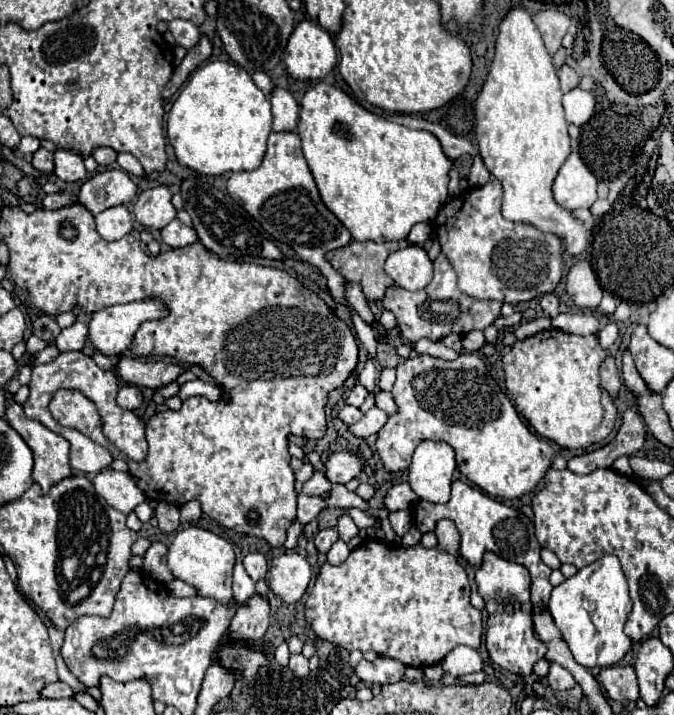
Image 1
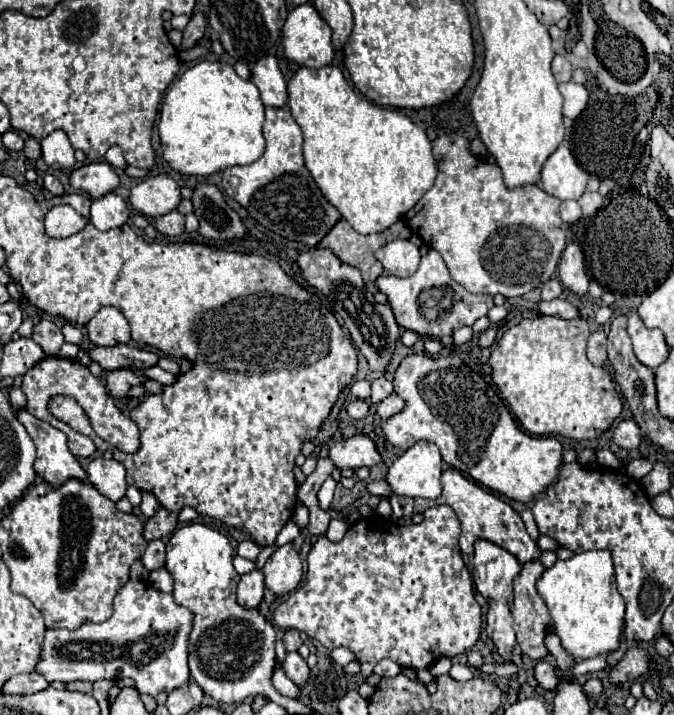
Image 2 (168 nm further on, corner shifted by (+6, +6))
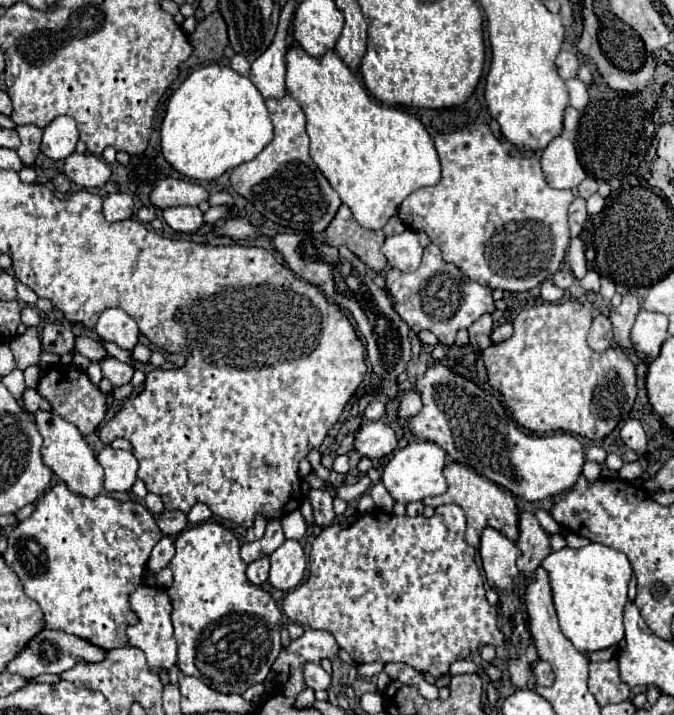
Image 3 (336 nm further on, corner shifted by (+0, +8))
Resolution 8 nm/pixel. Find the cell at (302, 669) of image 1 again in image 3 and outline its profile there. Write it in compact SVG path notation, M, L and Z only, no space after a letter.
M308 664L304 666L304 682L314 690L326 690L330 686L330 674L320 664Z

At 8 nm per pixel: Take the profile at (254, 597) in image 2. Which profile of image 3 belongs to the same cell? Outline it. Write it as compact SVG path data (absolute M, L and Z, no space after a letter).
M262 556L262 558L258 558L258 560L254 560L254 562L248 564L246 574L248 574L250 582L254 582L254 584L260 586L260 584L264 584L268 580L268 570L270 570L268 556Z

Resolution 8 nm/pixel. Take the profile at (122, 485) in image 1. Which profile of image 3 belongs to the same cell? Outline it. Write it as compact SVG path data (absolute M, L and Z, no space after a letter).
M106 446L98 454L98 462L104 468L104 488L108 492L128 492L136 482L138 460L132 452Z

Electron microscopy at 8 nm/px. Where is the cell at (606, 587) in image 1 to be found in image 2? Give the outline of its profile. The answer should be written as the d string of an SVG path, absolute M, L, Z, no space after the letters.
M590 550L590 552L574 554L570 560L558 560L552 568L544 570L536 588L550 610L550 616L556 626L556 634L564 650L572 654L576 660L596 658L600 654L610 654L620 648L622 622L624 622L624 600L616 590L614 566L612 566L612 558L608 550Z

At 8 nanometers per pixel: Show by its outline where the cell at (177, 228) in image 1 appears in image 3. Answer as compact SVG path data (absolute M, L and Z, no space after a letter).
M194 206L164 208L162 216L166 224L176 232L196 232L204 224L204 214L200 212L200 208Z

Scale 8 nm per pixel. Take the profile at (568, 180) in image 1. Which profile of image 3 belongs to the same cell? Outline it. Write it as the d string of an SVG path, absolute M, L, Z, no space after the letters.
M556 136L542 150L540 162L542 172L552 188L576 188L586 178L586 172L578 162L574 144L562 136Z

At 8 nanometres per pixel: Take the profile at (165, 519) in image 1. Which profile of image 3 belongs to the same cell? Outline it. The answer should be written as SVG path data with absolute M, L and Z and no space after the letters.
M164 510L158 518L158 526L166 536L176 536L188 526L188 520L186 520L186 514L182 514L182 512Z

